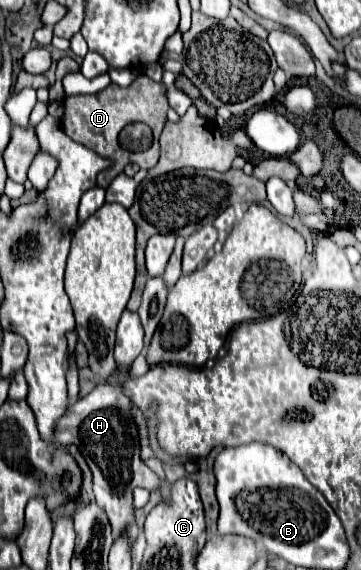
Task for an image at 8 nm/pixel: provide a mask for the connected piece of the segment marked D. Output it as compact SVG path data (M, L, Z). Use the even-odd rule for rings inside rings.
M140 74L128 88L120 88L118 84L110 84L108 88L104 88L98 94L90 94L90 96L70 96L64 98L64 120L62 120L62 128L64 132L74 140L80 142L82 146L94 150L98 156L102 158L110 158L114 160L114 166L110 168L110 172L102 172L98 174L98 186L100 188L108 188L110 182L124 172L124 168L128 164L138 164L144 170L150 170L160 156L160 146L158 146L158 138L160 132L166 124L166 112L168 112L168 100L164 94L164 84L158 84L154 80L150 80L146 74ZM132 122L144 122L146 126L152 128L154 132L154 142L148 150L144 152L130 152L124 150L118 142L118 134L122 132L124 126L132 124Z

